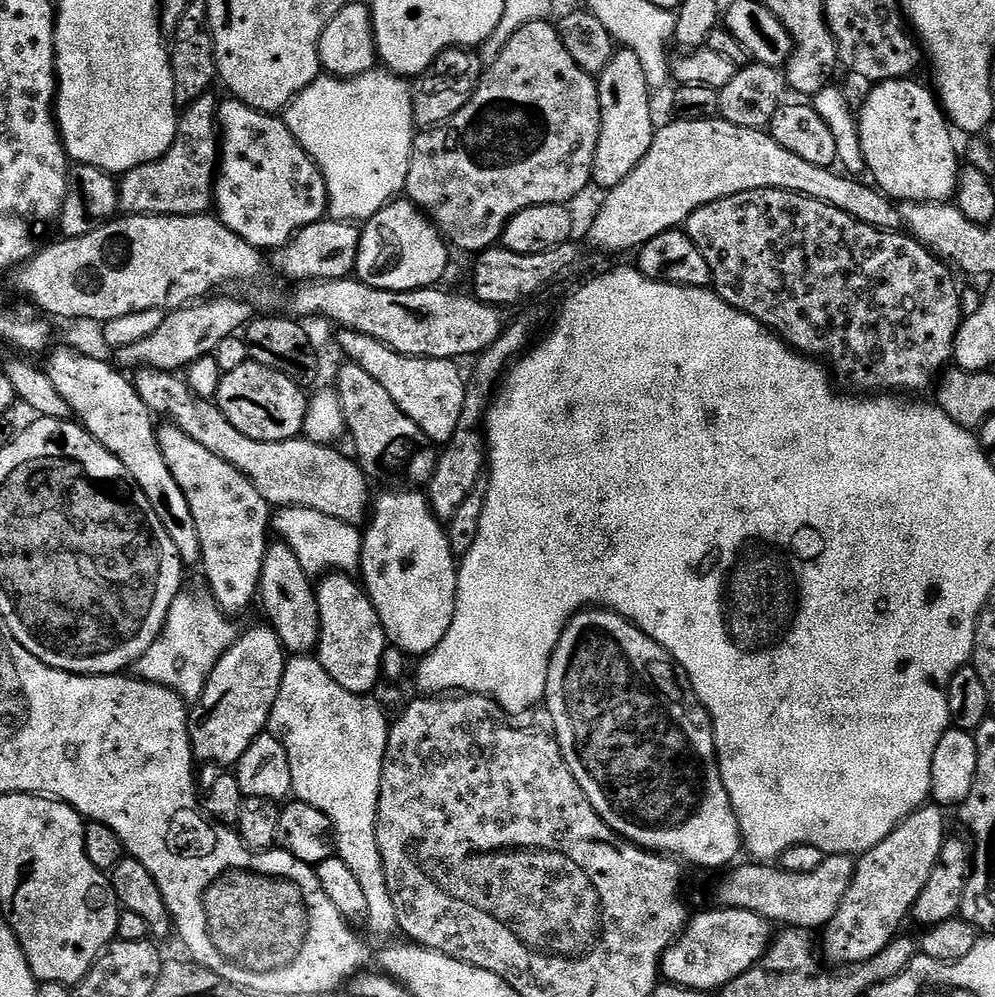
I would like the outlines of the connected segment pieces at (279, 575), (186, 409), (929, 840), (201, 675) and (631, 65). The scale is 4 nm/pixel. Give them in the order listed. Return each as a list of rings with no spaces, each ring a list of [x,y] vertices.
[[[269,543],[262,562],[258,600],[259,603],[264,603],[267,623],[280,635],[280,640],[289,653],[312,654],[317,651],[320,643],[320,611],[314,580],[302,562],[298,562],[298,554],[294,554],[288,544]]]
[[[141,368],[135,371],[132,381],[144,404],[155,415],[161,417],[167,414],[164,417],[206,450],[242,470],[271,507],[318,510],[318,514],[338,518],[338,522],[353,526],[363,525],[369,519],[369,477],[364,475],[351,455],[343,456],[339,447],[315,444],[307,438],[282,442],[259,442],[247,438],[230,425],[215,403],[195,396],[187,381],[175,373]]]
[[[936,806],[917,808],[885,840],[878,842],[878,846],[856,860],[856,873],[850,882],[850,890],[846,890],[846,898],[842,900],[842,906],[838,906],[838,914],[834,914],[834,918],[822,932],[822,956],[829,965],[864,964],[874,958],[874,954],[882,954],[888,943],[897,939],[899,932],[896,931],[904,919],[909,919],[914,902],[918,902],[922,886],[926,886],[930,879],[930,870],[934,870],[934,862],[938,862],[938,854],[946,839],[944,816],[939,811],[943,812]]]
[[[181,594],[176,597],[160,637],[141,654],[134,665],[135,671],[140,671],[137,672],[139,679],[172,688],[185,702],[199,700],[214,666],[238,635],[238,629],[232,625],[235,623],[216,607],[211,595],[203,595]]]
[[[621,47],[610,58],[606,70],[602,70],[598,77],[600,89],[600,137],[594,154],[592,178],[595,187],[609,190],[618,186],[644,159],[650,150],[651,142],[655,138],[657,125],[652,125],[652,99],[653,93],[646,82],[646,70],[642,70],[642,62],[638,62],[638,54],[629,48]]]

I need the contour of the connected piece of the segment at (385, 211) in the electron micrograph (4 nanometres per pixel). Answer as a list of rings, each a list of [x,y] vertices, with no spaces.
[[[407,198],[393,199],[378,214],[374,214],[363,225],[358,246],[355,275],[368,287],[377,287],[382,291],[418,291],[439,285],[444,271],[448,268],[449,245],[440,234],[440,229]]]

